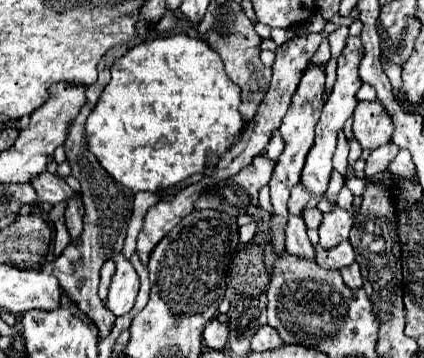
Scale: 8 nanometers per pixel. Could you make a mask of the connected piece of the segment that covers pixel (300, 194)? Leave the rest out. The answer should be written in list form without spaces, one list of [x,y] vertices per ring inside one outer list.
[[[297,183],[293,189],[291,189],[291,197],[289,197],[289,211],[299,215],[303,211],[303,207],[307,205],[307,201],[311,199],[311,195],[305,191],[303,183]]]

